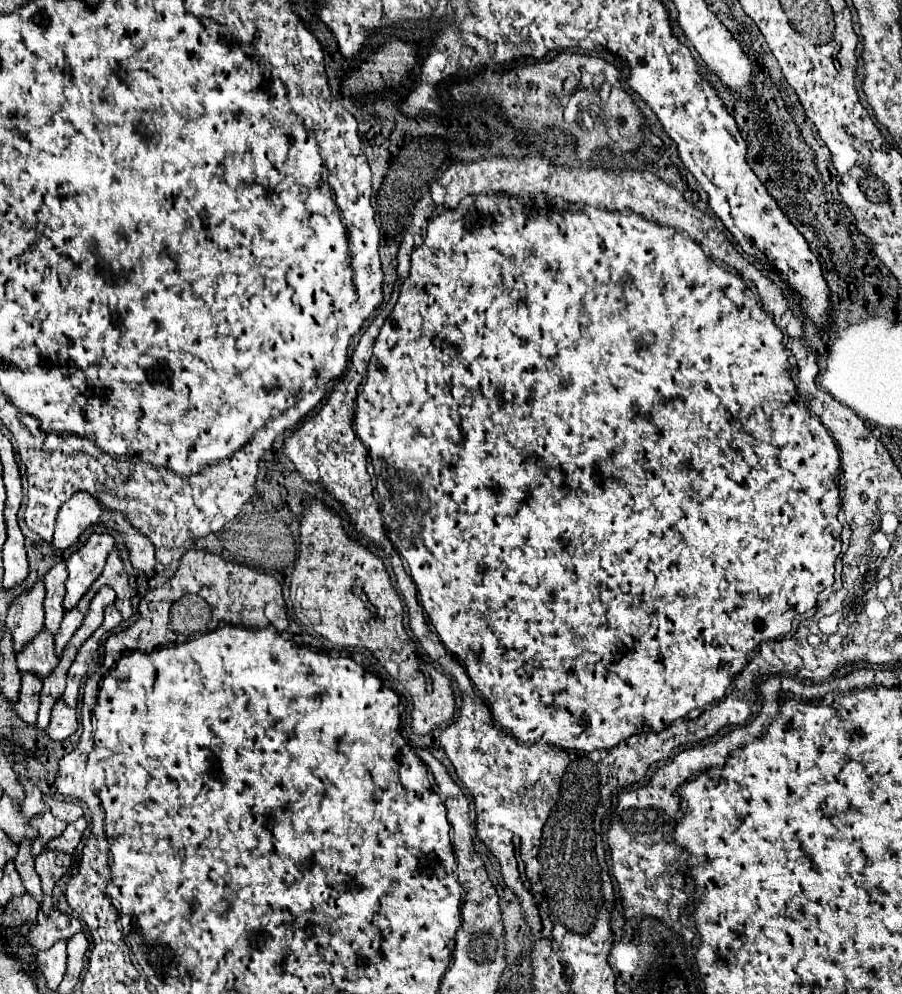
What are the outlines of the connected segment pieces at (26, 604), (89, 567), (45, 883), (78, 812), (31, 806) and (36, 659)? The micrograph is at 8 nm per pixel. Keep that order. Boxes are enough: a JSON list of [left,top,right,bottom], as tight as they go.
[[7,580,43,652],[63,532,115,610],[35,848,71,912],[45,796,83,822],[19,776,49,818],[17,628,59,678]]

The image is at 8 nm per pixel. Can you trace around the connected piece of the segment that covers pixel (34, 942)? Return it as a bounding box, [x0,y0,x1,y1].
[23,908,81,950]

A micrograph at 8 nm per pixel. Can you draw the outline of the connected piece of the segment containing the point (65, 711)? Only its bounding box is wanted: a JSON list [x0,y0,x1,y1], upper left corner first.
[47,700,77,740]

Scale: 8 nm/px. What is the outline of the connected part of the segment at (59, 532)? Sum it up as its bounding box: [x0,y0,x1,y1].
[53,492,103,550]

